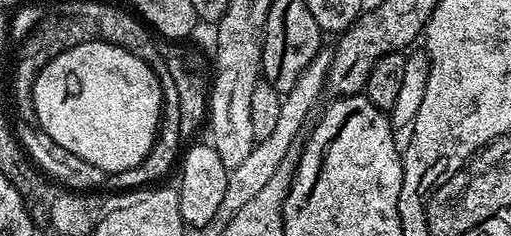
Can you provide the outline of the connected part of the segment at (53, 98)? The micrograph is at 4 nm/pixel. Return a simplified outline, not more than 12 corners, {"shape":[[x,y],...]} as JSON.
{"shape":[[80,43],[35,80],[36,125],[106,175],[140,166],[163,95],[142,58]]}

